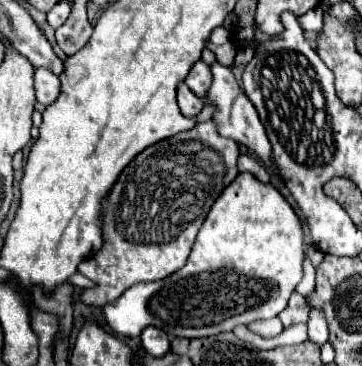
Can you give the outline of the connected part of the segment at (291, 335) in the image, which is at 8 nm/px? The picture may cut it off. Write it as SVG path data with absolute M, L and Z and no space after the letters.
M303 323L288 327L284 329L280 335L269 339L251 333L251 331L249 331L247 327L243 327L243 325L241 325L241 327L235 327L233 333L235 333L239 339L243 339L243 341L253 343L258 349L273 349L282 345L295 345L308 339L307 325Z

